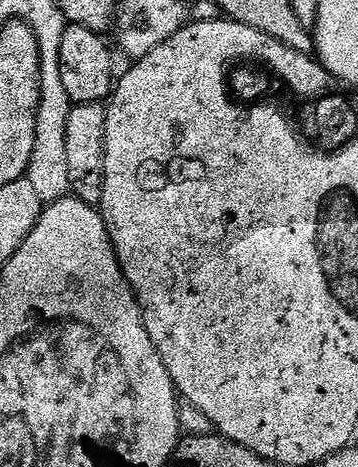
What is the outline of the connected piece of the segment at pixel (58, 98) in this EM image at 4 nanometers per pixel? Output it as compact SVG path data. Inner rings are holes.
M43 78L40 82L40 102L36 114L36 146L32 146L32 158L24 177L28 182L32 182L43 205L71 195L65 144L71 107L68 90L64 90L64 82L56 78Z

